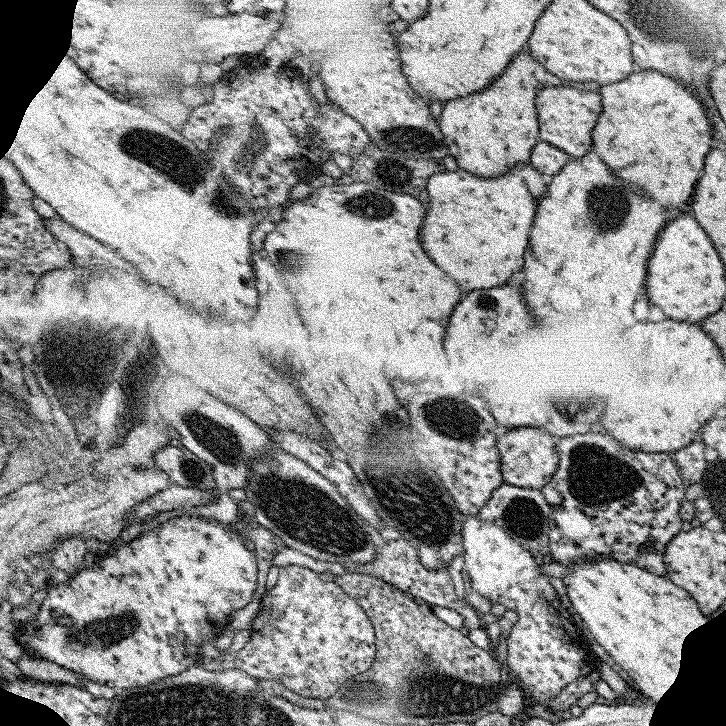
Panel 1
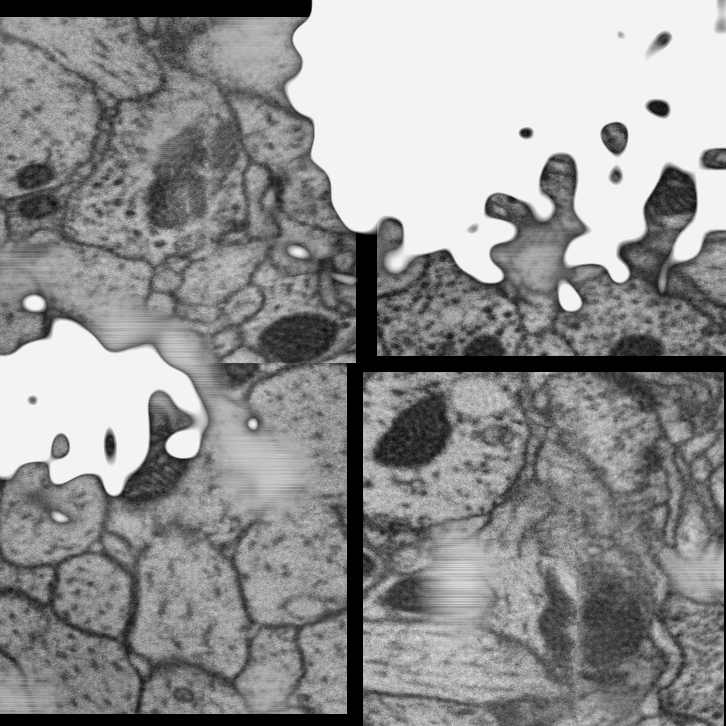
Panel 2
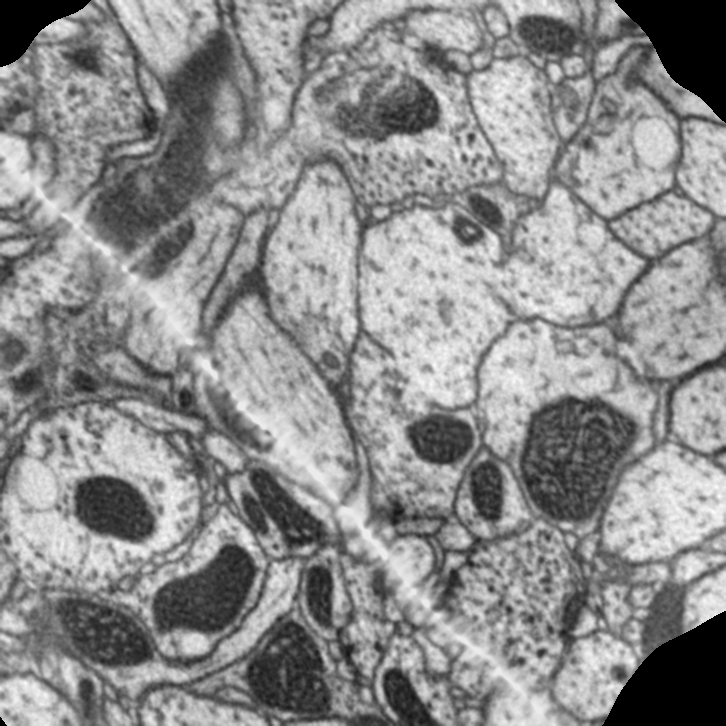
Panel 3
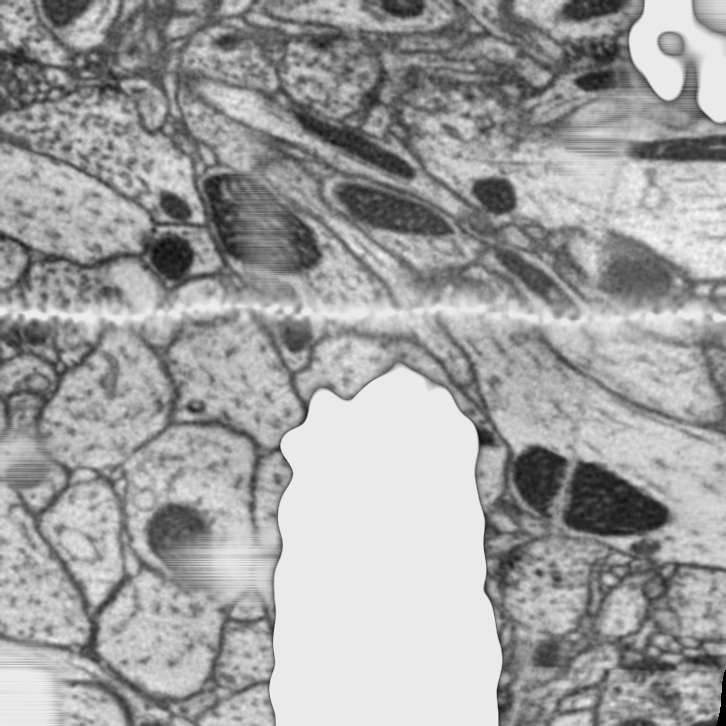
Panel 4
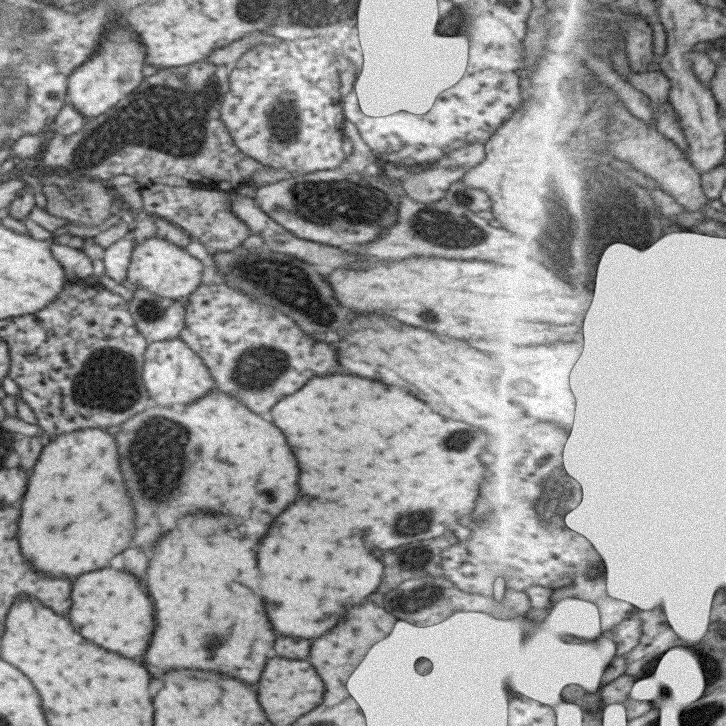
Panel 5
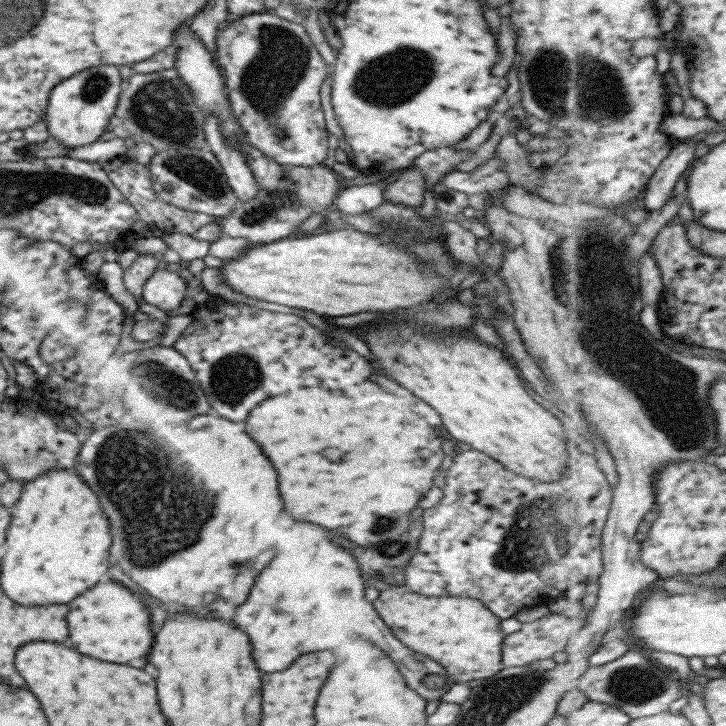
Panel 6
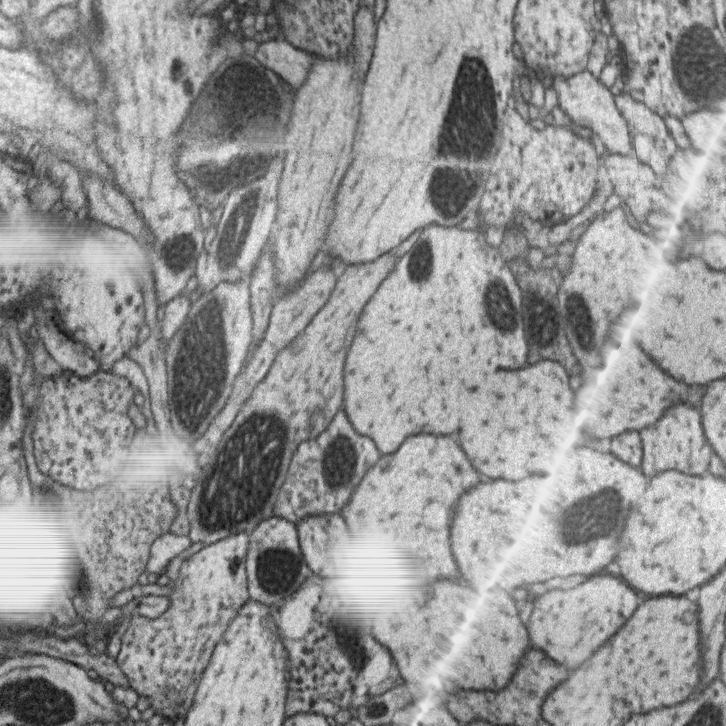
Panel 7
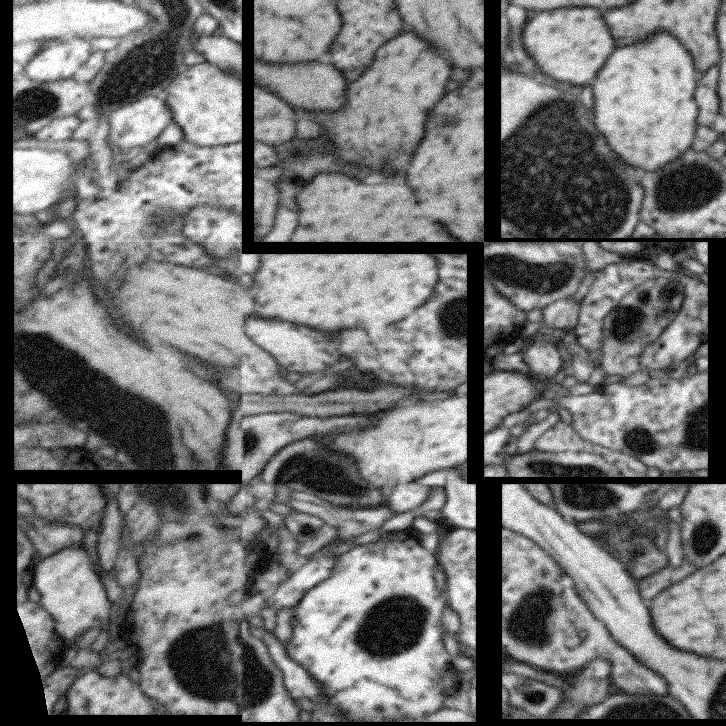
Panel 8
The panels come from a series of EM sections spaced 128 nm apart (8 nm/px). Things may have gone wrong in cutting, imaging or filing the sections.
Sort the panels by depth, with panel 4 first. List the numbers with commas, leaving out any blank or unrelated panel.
4, 7, 1, 5, 2, 3, 6, 8

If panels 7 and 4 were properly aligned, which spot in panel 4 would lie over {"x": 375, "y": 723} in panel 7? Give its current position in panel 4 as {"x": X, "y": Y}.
{"x": 21, "y": 329}

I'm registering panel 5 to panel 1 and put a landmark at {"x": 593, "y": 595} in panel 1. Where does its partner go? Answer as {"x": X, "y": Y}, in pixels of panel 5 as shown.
{"x": 55, "y": 275}

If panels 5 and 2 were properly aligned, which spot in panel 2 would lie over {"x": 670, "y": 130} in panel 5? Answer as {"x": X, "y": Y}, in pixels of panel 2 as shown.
{"x": 667, "y": 509}

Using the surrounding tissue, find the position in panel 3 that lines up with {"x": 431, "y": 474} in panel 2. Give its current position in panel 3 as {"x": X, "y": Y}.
{"x": 120, "y": 471}

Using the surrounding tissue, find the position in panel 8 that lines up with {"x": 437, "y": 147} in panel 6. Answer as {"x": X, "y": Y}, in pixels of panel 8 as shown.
{"x": 328, "y": 580}

